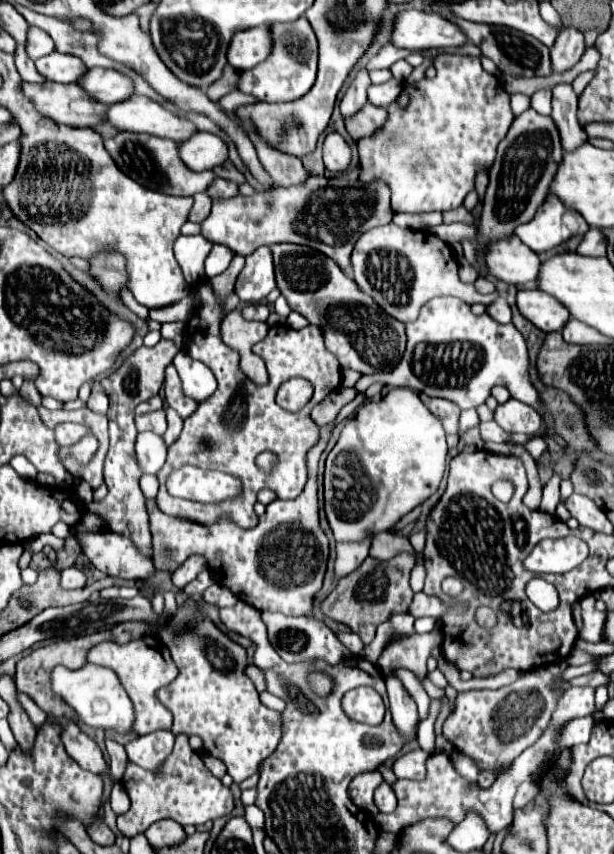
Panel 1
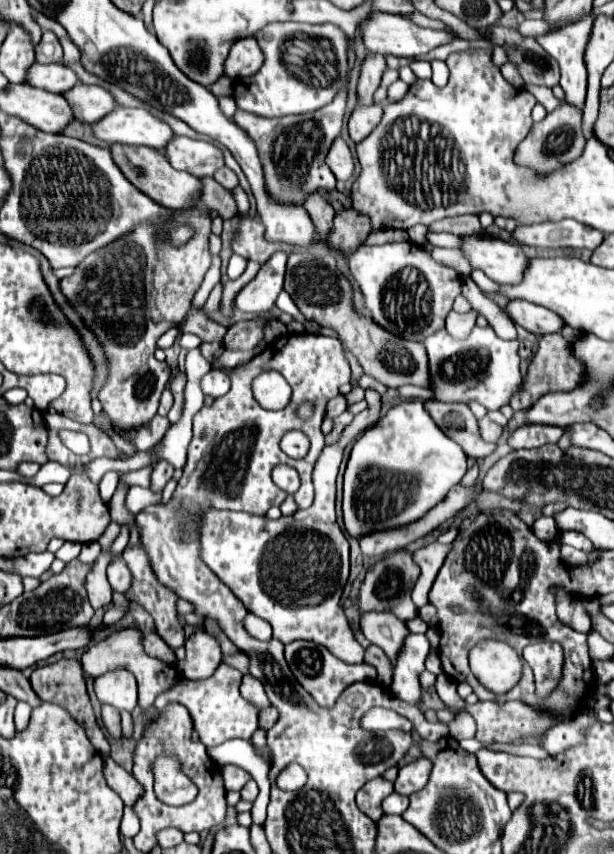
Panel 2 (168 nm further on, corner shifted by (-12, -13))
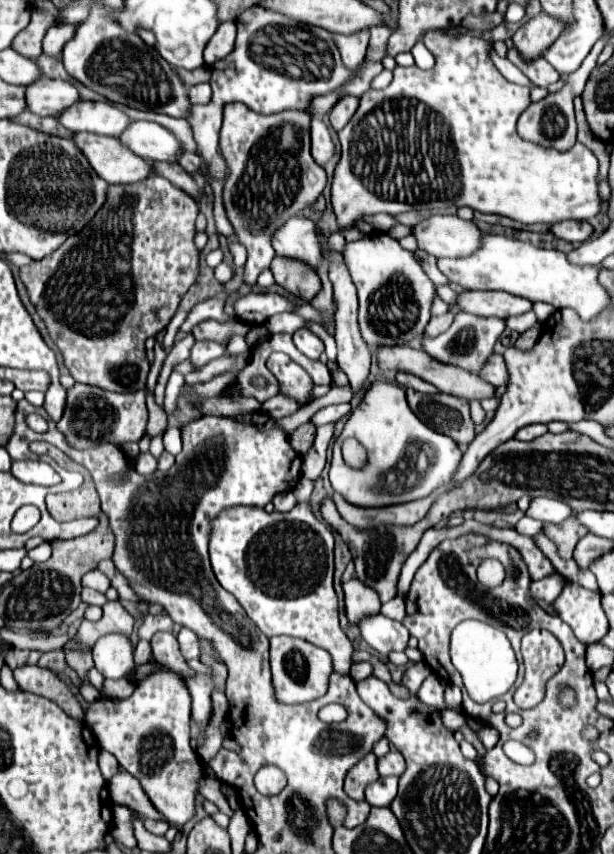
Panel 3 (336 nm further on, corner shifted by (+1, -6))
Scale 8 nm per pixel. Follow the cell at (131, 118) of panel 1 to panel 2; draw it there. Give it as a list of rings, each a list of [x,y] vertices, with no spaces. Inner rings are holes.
[[[115,107],[105,119],[93,125],[97,139],[123,145],[147,145],[163,151],[175,137],[171,127],[145,109]]]

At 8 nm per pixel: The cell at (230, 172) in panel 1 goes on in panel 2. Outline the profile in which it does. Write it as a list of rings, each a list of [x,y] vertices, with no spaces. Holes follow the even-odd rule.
[[[221,167],[221,169],[213,175],[213,179],[215,179],[217,183],[221,183],[225,189],[235,189],[235,187],[239,187],[239,179],[237,179],[237,175],[235,175],[229,167]]]

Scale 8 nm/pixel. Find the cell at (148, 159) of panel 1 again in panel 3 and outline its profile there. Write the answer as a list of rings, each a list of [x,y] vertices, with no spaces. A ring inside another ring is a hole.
[[[76,132],[72,134],[72,140],[74,144],[78,144],[78,150],[90,160],[94,172],[98,172],[98,176],[102,176],[102,180],[106,180],[108,184],[132,184],[152,174],[150,162],[130,152],[120,144],[118,138]]]

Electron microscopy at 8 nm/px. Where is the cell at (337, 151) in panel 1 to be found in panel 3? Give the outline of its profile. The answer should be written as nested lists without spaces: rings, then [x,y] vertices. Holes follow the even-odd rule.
[[[312,118],[310,138],[312,138],[312,156],[320,166],[324,166],[334,154],[334,142],[330,138],[326,124],[320,118]]]

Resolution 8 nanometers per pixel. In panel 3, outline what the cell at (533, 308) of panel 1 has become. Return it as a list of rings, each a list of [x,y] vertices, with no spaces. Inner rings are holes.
[[[460,292],[456,304],[462,312],[478,314],[478,316],[496,316],[508,318],[516,314],[524,314],[532,310],[532,302],[520,296],[512,296],[508,292]]]

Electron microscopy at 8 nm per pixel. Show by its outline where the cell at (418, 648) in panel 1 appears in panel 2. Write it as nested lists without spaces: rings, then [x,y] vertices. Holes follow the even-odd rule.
[[[371,611],[367,615],[361,615],[361,631],[369,639],[369,643],[375,643],[385,651],[391,665],[395,667],[395,659],[403,649],[403,639],[407,639],[409,633],[405,623],[395,615],[389,615],[387,611]]]

